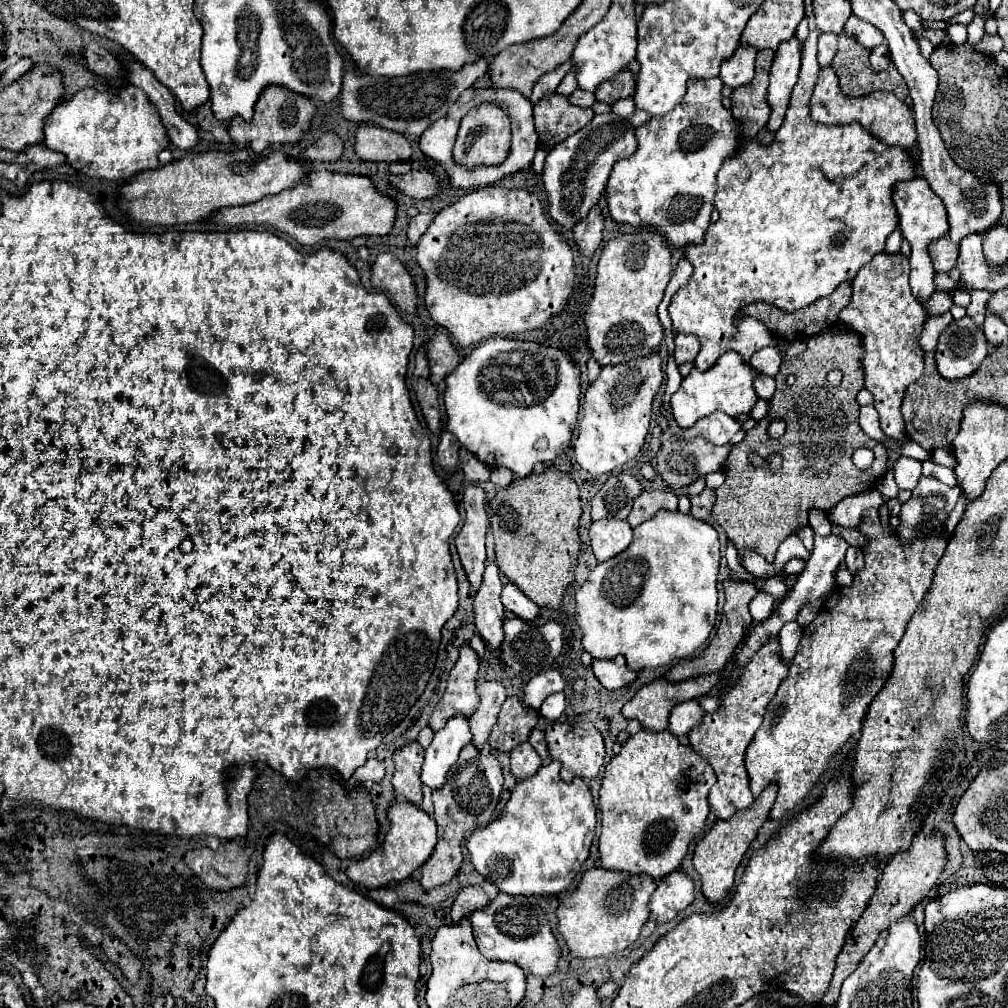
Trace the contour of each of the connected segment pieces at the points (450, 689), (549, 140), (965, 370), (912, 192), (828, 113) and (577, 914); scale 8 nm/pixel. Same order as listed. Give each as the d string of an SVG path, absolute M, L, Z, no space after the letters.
M469 644L461 646L461 654L457 664L453 666L451 674L449 674L449 684L445 690L445 696L439 700L439 704L435 706L431 718L429 718L429 726L433 732L441 730L449 716L473 716L479 698L475 692L475 682L477 682L477 674L479 674L479 658L473 652L473 648Z
M557 92L543 96L533 106L535 116L535 130L539 136L539 142L543 144L545 152L551 152L555 144L563 142L571 132L565 130L577 130L587 124L595 114L591 108L579 108L569 102L569 96L561 96Z
M969 318L951 322L939 336L935 362L937 372L947 380L971 376L989 354L983 330Z
M919 176L915 180L895 184L893 202L895 202L897 214L899 214L899 228L905 236L905 240L911 244L911 256L909 256L909 262L911 262L911 290L921 302L925 302L935 292L935 286L933 286L935 270L933 270L931 256L929 256L929 244L943 238L949 232L947 212L945 212L943 202L927 186L927 180L923 176Z
M831 66L821 68L821 72L819 72L819 80L815 84L815 90L813 90L813 96L811 96L811 102L809 102L809 112L811 112L811 118L819 124L859 122L875 138L883 140L889 146L903 146L903 148L913 148L915 146L917 134L915 134L915 122L913 122L911 108L907 108L891 92L871 92L871 94L859 96L859 98L845 96L839 88L839 80L837 80L835 70Z
M605 868L587 870L577 890L557 910L559 932L571 954L577 958L599 958L633 944L649 918L649 898L655 888L657 884L651 876L627 876L627 872L611 872Z

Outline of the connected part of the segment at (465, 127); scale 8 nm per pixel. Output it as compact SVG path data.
M481 104L473 108L463 120L461 128L455 140L453 148L453 160L455 164L473 170L477 166L495 166L503 164L509 156L509 146L511 146L511 122L509 116L497 106L497 104Z

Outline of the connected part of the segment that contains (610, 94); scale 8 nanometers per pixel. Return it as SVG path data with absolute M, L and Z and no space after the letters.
M623 70L615 78L611 78L605 84L599 84L599 90L595 90L595 98L599 102L613 104L619 98L629 98L635 92L635 76L629 70Z

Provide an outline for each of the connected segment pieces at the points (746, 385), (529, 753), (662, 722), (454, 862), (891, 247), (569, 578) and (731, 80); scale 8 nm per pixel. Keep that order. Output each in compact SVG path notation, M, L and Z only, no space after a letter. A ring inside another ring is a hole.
M727 352L719 358L719 362L701 372L697 368L691 370L691 374L687 378L683 378L679 390L671 396L671 412L673 418L677 422L679 428L691 428L699 418L709 416L713 412L725 412L729 416L739 416L739 414L747 414L753 404L757 402L757 394L753 390L753 378L757 376L757 372L741 362L741 356L737 352Z
M529 742L517 744L511 750L511 774L515 776L515 780L525 780L527 776L533 776L541 766L543 762Z
M721 672L717 674L701 674L701 676L695 676L691 680L685 680L685 682L669 682L665 678L659 678L659 680L653 680L649 684L645 684L643 688L637 690L637 694L623 706L623 716L627 720L637 720L643 724L643 728L649 728L649 730L665 730L667 728L667 720L669 720L669 712L673 706L677 706L679 702L685 702L685 700L693 700L697 696L703 696L703 694L709 694L717 682L721 678Z
M473 744L465 746L461 750L461 756L455 768L449 772L445 786L433 792L439 842L431 858L425 862L425 866L421 866L421 886L425 890L451 882L451 878L457 874L463 862L461 844L465 836L473 834L477 828L483 828L493 820L495 806L501 798L501 792L503 792L503 772L497 758L493 754L485 754L477 750Z
M895 230L895 232L887 238L887 244L885 244L885 250L883 250L883 252L887 252L887 254L895 254L895 252L899 252L899 248L901 248L901 240L903 240L901 232Z
M551 466L543 474L529 474L525 478L513 480L507 488L495 492L495 496L487 500L487 506L491 510L489 520L491 520L491 534L495 538L495 554L499 570L535 604L559 608L565 588L573 582L573 570L577 566L579 556L581 500L579 488L573 482L573 478L567 472L559 472L557 468Z
M739 46L735 54L723 62L719 78L729 86L729 88L741 88L747 86L753 80L755 74L755 56L757 50L749 46Z

